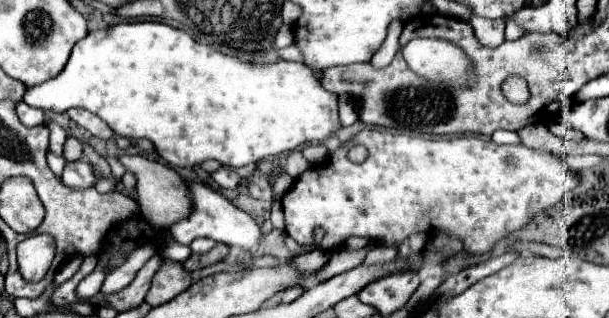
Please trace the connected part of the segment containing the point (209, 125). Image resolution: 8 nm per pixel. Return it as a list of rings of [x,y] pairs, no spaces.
[[[143,21],[143,23],[119,23],[119,25],[113,25],[113,27],[105,29],[105,31],[91,31],[83,41],[75,43],[75,47],[73,47],[73,51],[71,51],[71,57],[69,57],[69,61],[67,61],[67,65],[65,65],[65,69],[63,69],[57,77],[49,79],[49,81],[45,81],[45,83],[41,83],[41,85],[37,85],[37,87],[27,89],[25,95],[23,95],[23,101],[25,101],[27,105],[31,105],[31,107],[39,107],[39,109],[43,109],[43,111],[55,111],[55,113],[65,113],[65,111],[69,111],[71,107],[83,107],[83,109],[95,113],[97,117],[101,117],[101,119],[103,119],[117,135],[121,135],[121,137],[131,135],[131,137],[127,137],[127,139],[141,139],[141,137],[143,137],[143,139],[149,139],[149,141],[155,145],[157,153],[159,153],[169,165],[173,165],[173,167],[195,167],[195,165],[203,163],[205,159],[217,159],[217,161],[221,161],[221,165],[225,165],[225,167],[243,167],[243,165],[249,165],[249,163],[257,163],[257,161],[261,161],[261,159],[265,159],[265,157],[273,157],[273,155],[279,155],[279,153],[285,153],[285,151],[293,151],[293,149],[297,149],[297,147],[301,147],[301,145],[305,145],[305,143],[311,143],[311,141],[323,141],[323,139],[327,139],[329,135],[333,135],[333,133],[339,129],[337,95],[325,91],[325,89],[319,85],[317,73],[315,73],[313,69],[309,69],[307,65],[303,65],[303,63],[293,63],[293,61],[277,61],[277,63],[273,63],[273,65],[245,63],[245,61],[239,61],[239,59],[235,59],[235,57],[231,57],[231,55],[223,55],[223,53],[219,53],[219,51],[215,51],[215,49],[211,49],[211,47],[207,47],[207,45],[201,45],[201,43],[193,41],[193,39],[191,39],[185,31],[181,31],[181,29],[175,29],[175,27],[169,27],[169,25],[163,25],[163,23],[149,23],[149,21]]]

